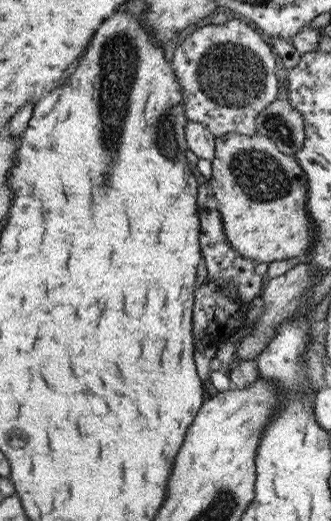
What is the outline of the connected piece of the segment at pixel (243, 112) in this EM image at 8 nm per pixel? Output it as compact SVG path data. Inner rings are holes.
M230 17L224 24L208 24L196 28L190 36L178 43L171 60L172 71L180 79L187 119L204 123L214 138L228 133L257 135L256 115L266 109L280 93L274 72L274 55L271 44L264 42L255 29L236 18Z

